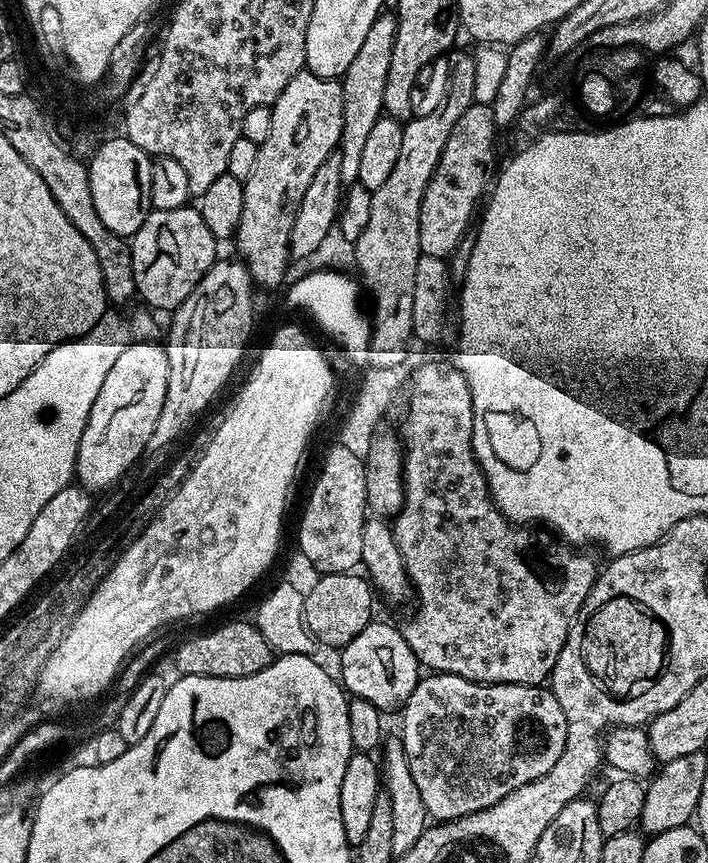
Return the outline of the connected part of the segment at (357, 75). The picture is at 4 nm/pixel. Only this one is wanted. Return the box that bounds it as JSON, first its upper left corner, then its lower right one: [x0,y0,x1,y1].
[338,10,396,186]

